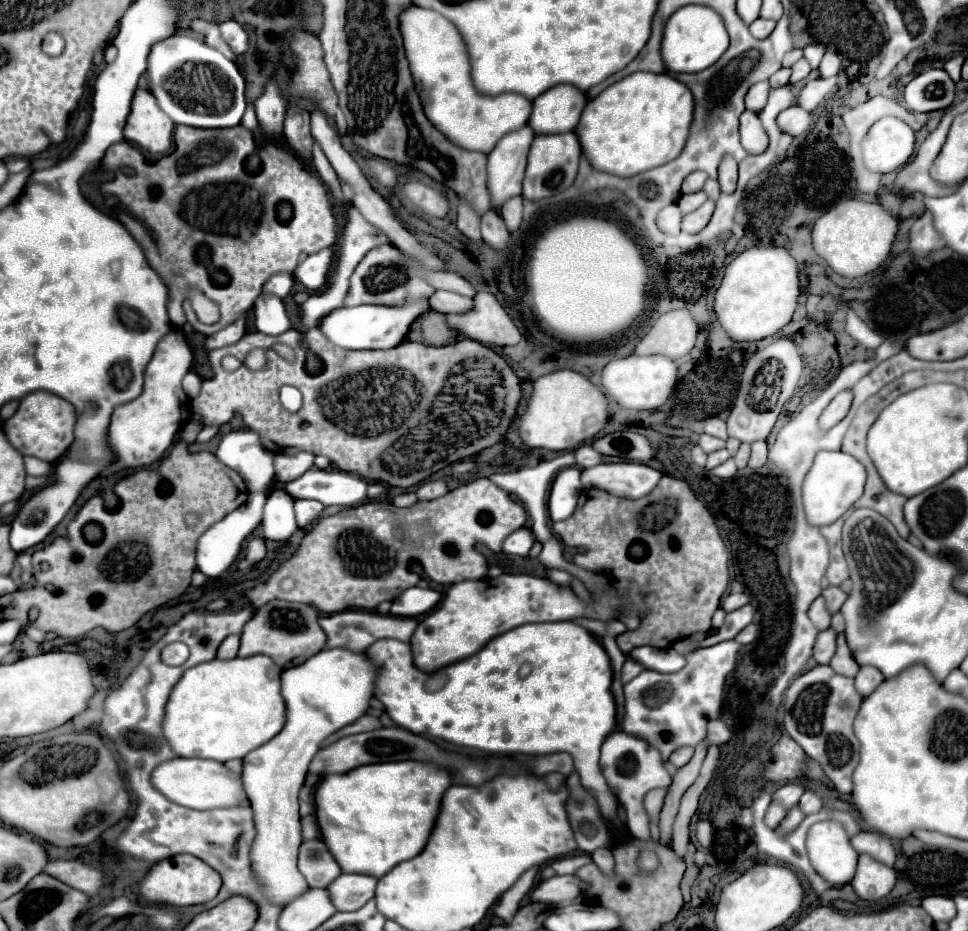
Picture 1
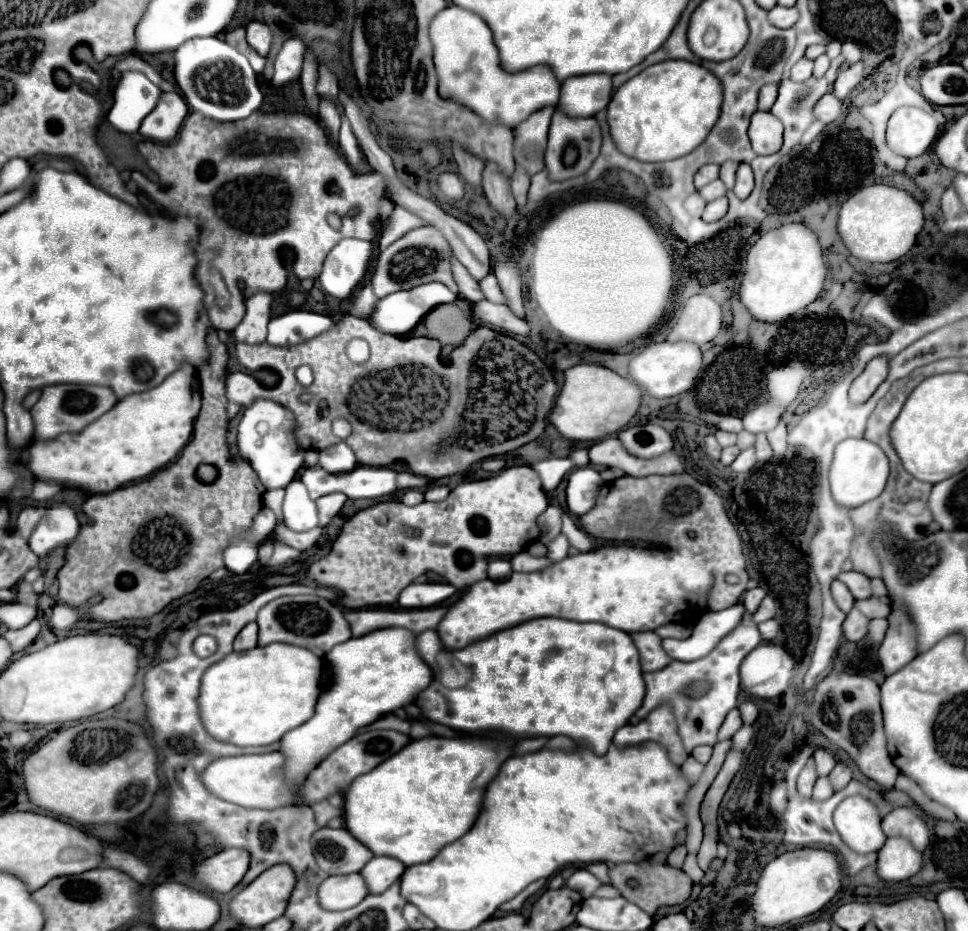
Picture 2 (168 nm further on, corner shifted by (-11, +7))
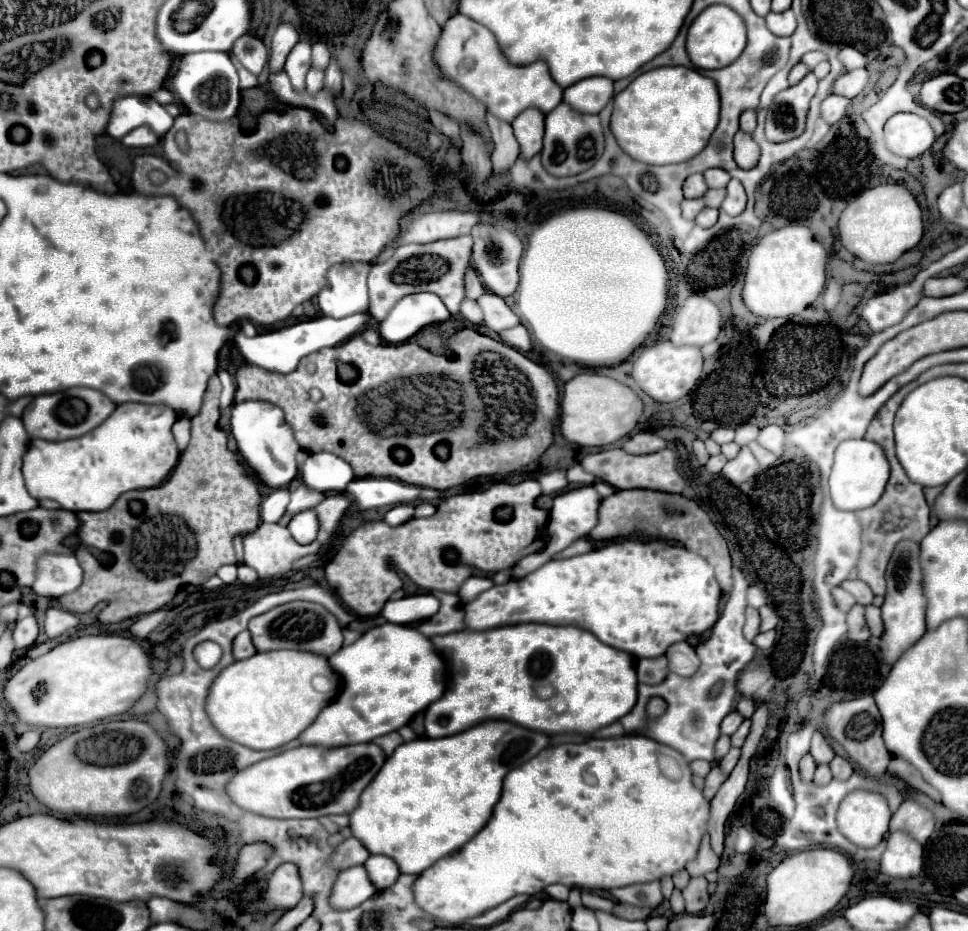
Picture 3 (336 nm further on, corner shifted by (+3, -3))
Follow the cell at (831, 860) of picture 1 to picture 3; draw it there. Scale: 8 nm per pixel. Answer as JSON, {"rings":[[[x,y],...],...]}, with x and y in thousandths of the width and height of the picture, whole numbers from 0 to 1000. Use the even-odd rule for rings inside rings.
{"rings":[[[884,847],[866,871],[866,890],[888,910],[905,910],[917,895],[921,871],[909,852]]]}

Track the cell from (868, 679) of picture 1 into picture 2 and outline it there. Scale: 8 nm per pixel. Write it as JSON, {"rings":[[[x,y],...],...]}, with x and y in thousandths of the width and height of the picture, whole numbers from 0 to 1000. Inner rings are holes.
{"rings":[[[932,656],[919,661],[919,673],[915,678],[913,691],[907,697],[907,714],[913,727],[932,719],[944,708],[944,671]]]}

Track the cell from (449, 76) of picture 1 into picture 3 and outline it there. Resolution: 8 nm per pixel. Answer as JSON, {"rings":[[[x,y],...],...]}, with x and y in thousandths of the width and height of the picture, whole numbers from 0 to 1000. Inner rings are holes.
{"rings":[[[475,14],[457,31],[455,46],[450,46],[450,66],[459,72],[459,81],[467,81],[467,85],[471,85],[481,98],[488,98],[488,102],[496,106],[508,124],[525,132],[545,115],[566,121],[581,108],[583,96],[579,96],[570,85],[564,66],[552,66],[537,72],[525,68],[510,35]]]}

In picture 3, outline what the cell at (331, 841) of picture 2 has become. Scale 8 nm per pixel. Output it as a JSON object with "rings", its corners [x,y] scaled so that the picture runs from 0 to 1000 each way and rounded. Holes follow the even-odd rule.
{"rings":[[[362,899],[351,910],[347,910],[343,918],[343,931],[347,931],[349,936],[355,936],[357,931],[376,927],[380,921],[382,921],[380,912],[368,899]]]}

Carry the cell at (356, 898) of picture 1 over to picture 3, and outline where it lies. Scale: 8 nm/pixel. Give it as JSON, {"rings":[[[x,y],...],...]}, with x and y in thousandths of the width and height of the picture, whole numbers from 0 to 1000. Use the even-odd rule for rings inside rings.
{"rings":[[[384,918],[376,929],[380,933],[384,948],[388,948],[390,955],[403,953],[413,940],[409,925],[405,921],[399,921],[399,918]]]}

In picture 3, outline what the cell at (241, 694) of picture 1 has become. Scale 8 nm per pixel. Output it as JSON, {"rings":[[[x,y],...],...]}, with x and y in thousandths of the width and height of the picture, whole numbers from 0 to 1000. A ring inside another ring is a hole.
{"rings":[[[318,699],[264,701],[258,708],[240,712],[225,725],[215,747],[215,768],[219,768],[219,777],[223,777],[225,785],[231,787],[231,792],[236,794],[269,807],[285,805],[306,794],[318,779],[322,779],[329,766],[347,751],[349,742],[351,727],[341,716],[337,704],[326,704]]]}

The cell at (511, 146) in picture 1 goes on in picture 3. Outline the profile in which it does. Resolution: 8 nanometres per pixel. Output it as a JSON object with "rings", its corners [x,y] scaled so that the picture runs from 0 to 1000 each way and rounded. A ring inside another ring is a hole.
{"rings":[[[548,115],[545,119],[539,119],[529,130],[531,145],[537,154],[537,166],[541,171],[552,169],[560,162],[560,147],[562,147],[562,121],[558,117]]]}

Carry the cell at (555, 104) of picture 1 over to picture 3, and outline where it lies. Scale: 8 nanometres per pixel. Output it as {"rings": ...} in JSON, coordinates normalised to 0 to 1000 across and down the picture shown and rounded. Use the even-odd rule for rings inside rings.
{"rings":[[[607,83],[583,96],[583,108],[595,119],[620,121],[634,100],[634,87],[628,83]]]}

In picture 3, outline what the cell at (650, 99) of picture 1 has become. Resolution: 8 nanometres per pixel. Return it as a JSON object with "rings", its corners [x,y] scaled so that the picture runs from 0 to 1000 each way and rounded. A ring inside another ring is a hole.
{"rings":[[[680,72],[657,83],[634,106],[632,143],[651,169],[669,177],[705,175],[721,166],[744,128],[740,87],[713,72]]]}

